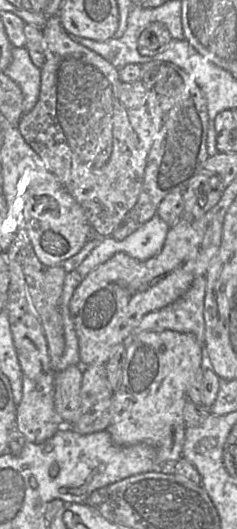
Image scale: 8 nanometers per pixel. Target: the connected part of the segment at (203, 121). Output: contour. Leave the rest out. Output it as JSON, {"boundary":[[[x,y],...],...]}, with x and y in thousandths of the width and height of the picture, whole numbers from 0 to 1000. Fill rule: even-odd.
{"boundary":[[[646,115],[595,127],[595,155],[616,168],[616,202],[641,233],[641,274],[620,295],[595,365],[540,403],[582,425],[662,405],[667,389],[700,369],[772,365],[886,295],[873,274],[886,231],[878,195],[823,151],[709,115]]]}

